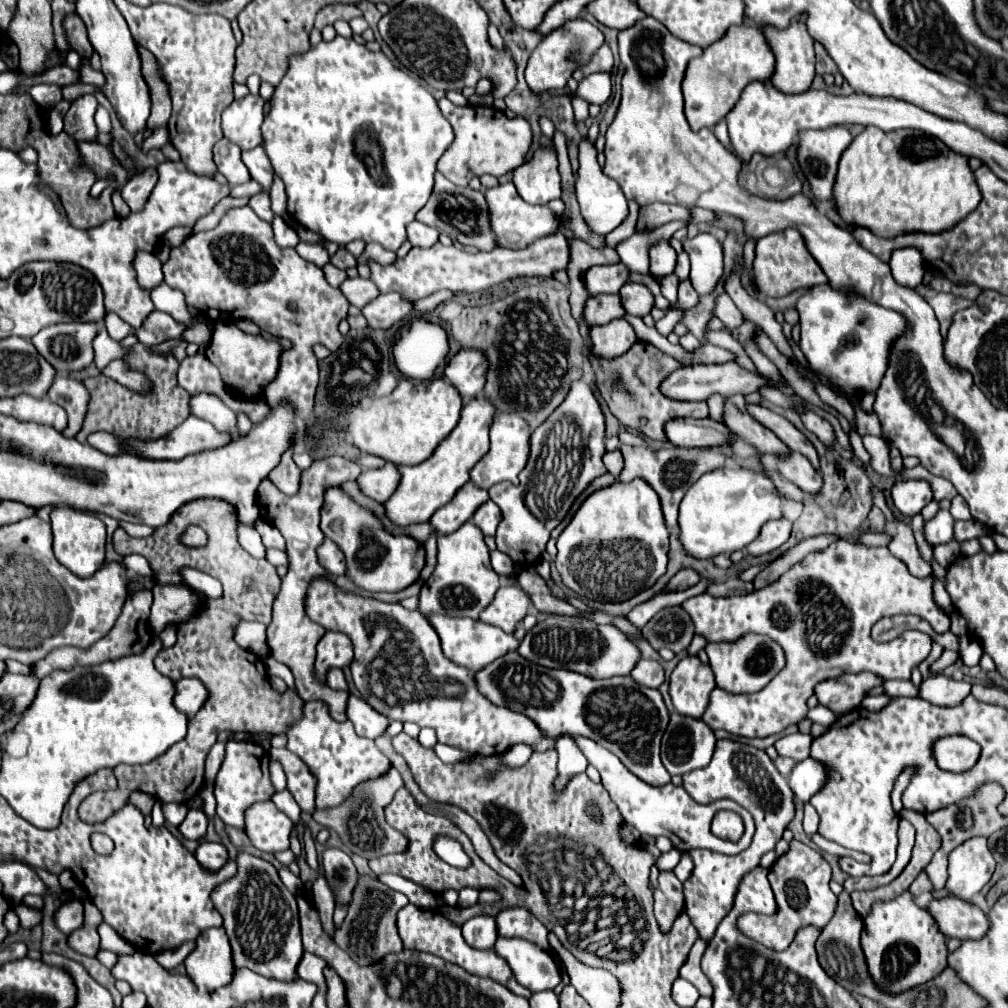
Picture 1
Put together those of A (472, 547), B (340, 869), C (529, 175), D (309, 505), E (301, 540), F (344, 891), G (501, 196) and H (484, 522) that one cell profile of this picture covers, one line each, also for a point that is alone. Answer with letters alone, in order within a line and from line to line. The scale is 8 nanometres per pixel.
A
B F
C
D E
G
H

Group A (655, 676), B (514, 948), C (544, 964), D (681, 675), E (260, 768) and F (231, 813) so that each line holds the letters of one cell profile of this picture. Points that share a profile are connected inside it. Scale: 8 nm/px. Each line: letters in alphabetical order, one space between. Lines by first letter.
A
B C
D
E F

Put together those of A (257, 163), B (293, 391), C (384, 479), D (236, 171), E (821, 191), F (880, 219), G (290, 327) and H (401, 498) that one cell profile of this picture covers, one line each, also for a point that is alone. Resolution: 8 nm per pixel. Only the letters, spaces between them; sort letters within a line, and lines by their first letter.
A
B G
C
D
E
F
H

